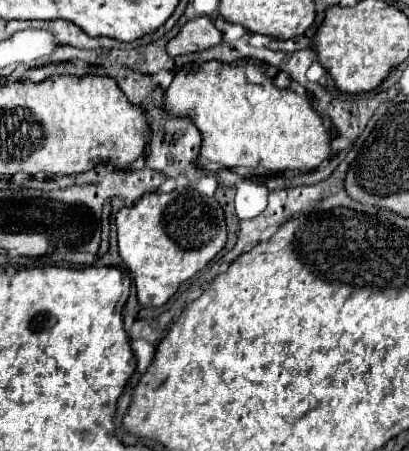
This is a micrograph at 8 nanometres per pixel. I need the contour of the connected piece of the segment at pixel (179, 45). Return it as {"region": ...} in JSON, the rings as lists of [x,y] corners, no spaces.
{"region":[[[197,17],[193,21],[187,21],[175,39],[169,41],[167,53],[171,57],[177,55],[189,55],[195,51],[203,51],[215,45],[221,45],[223,33],[215,27],[211,17]]]}

